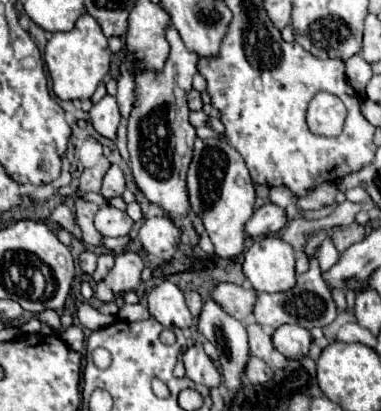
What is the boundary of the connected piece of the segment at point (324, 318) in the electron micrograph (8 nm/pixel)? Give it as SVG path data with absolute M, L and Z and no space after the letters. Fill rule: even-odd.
M317 256L309 257L309 263L309 270L305 274L297 276L297 286L293 290L279 292L279 294L267 294L267 292L257 294L253 316L255 316L259 326L277 330L283 324L297 324L297 326L303 326L303 328L311 330L315 326L323 328L323 326L327 326L335 320L337 308L335 308L335 302L331 298L331 290L325 286L325 282L321 278Z

